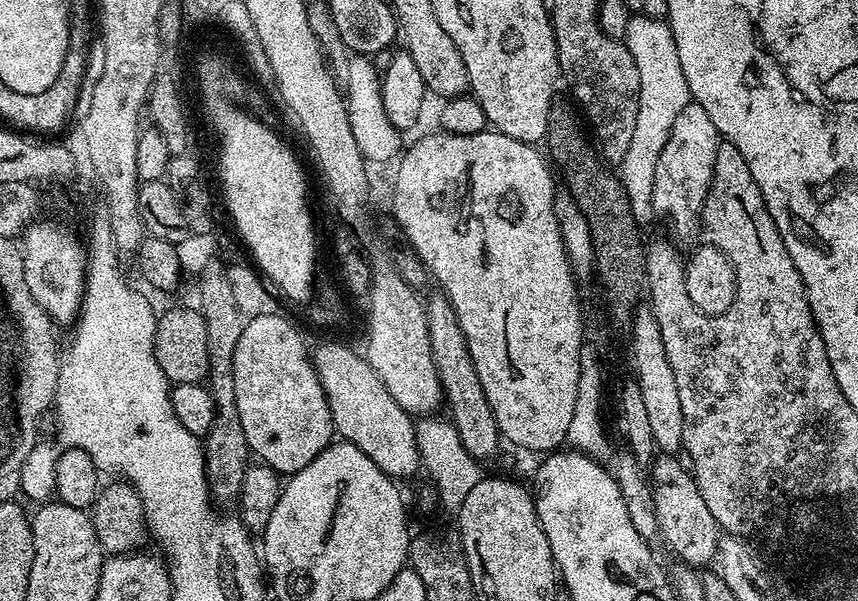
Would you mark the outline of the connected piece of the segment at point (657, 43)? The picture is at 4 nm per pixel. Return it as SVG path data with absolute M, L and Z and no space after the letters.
M643 14L633 15L630 26L623 39L634 62L638 66L640 97L638 98L638 122L626 158L618 165L618 175L630 198L630 210L642 226L648 226L654 217L652 199L654 198L654 170L658 158L670 138L674 120L692 100L690 86L686 86L686 74L682 74L682 62L678 62L678 46L674 46L674 34L664 20L655 20Z

